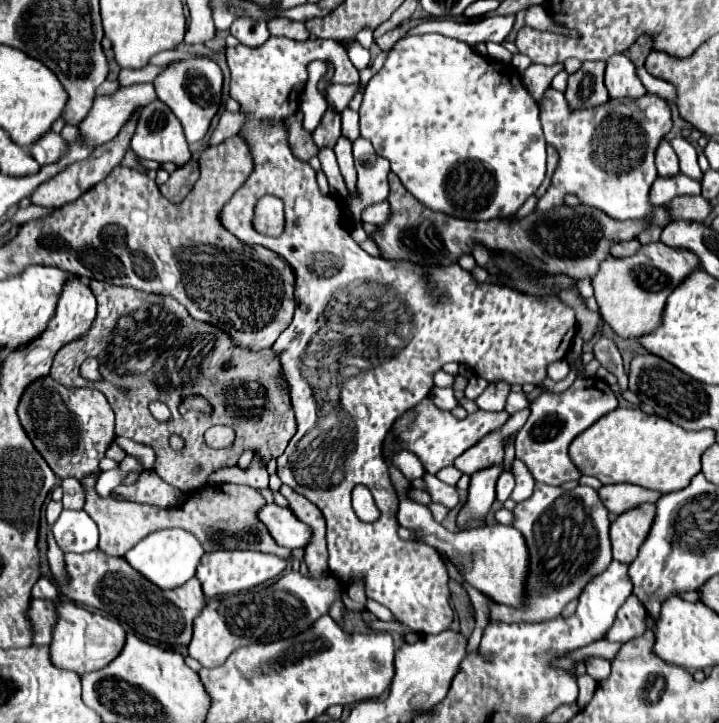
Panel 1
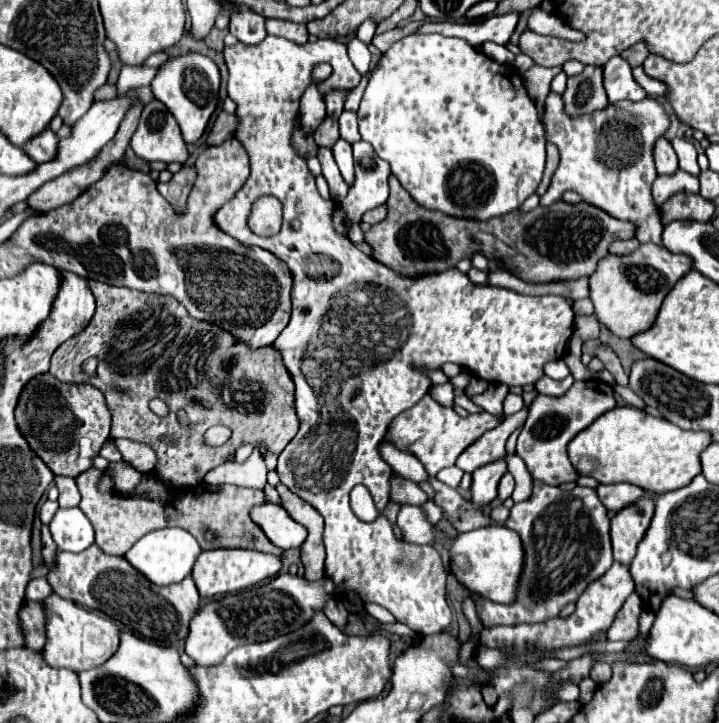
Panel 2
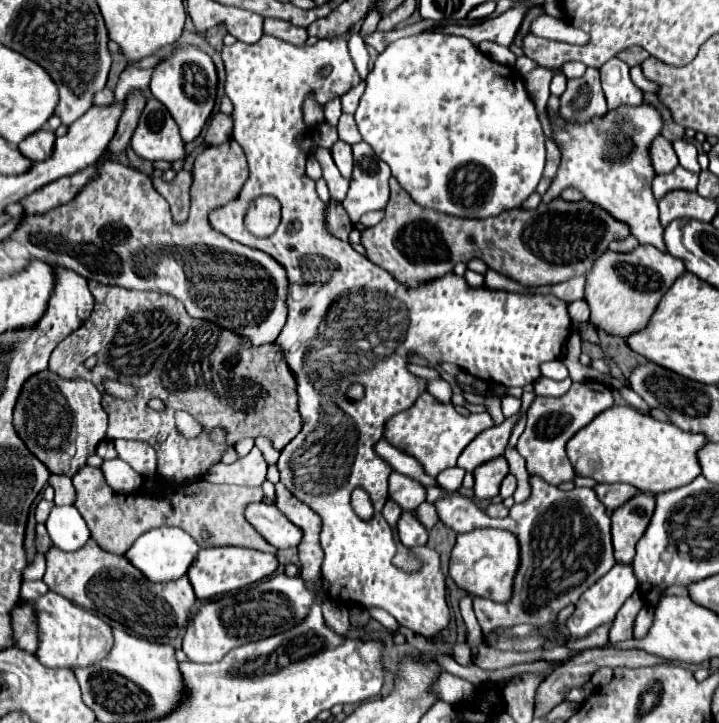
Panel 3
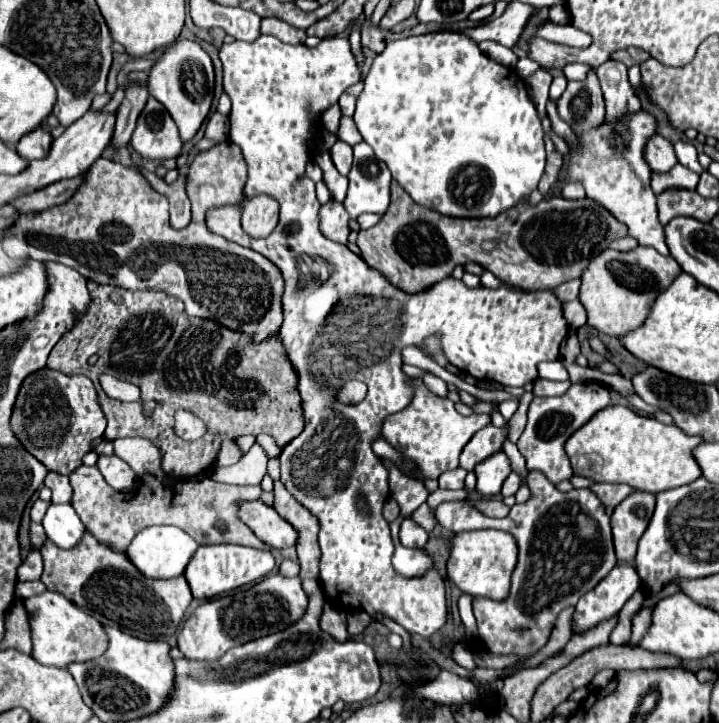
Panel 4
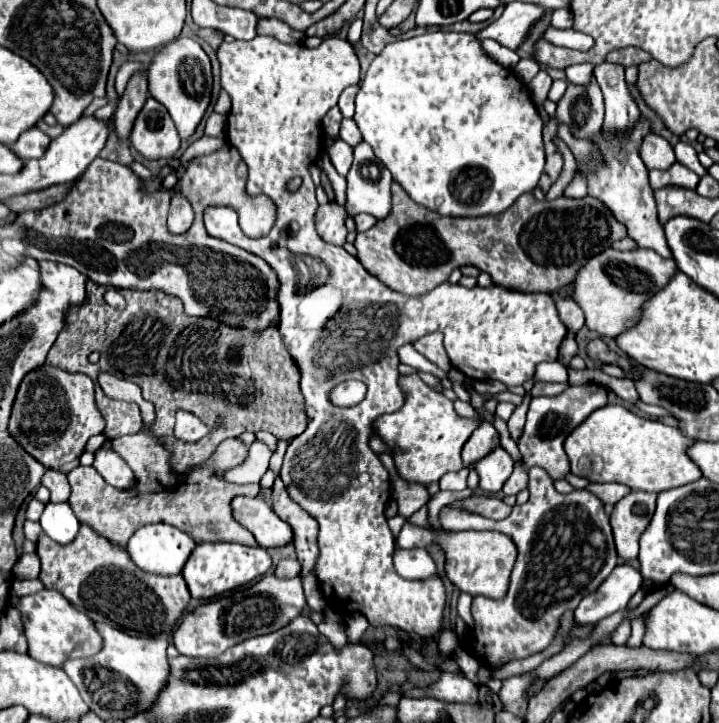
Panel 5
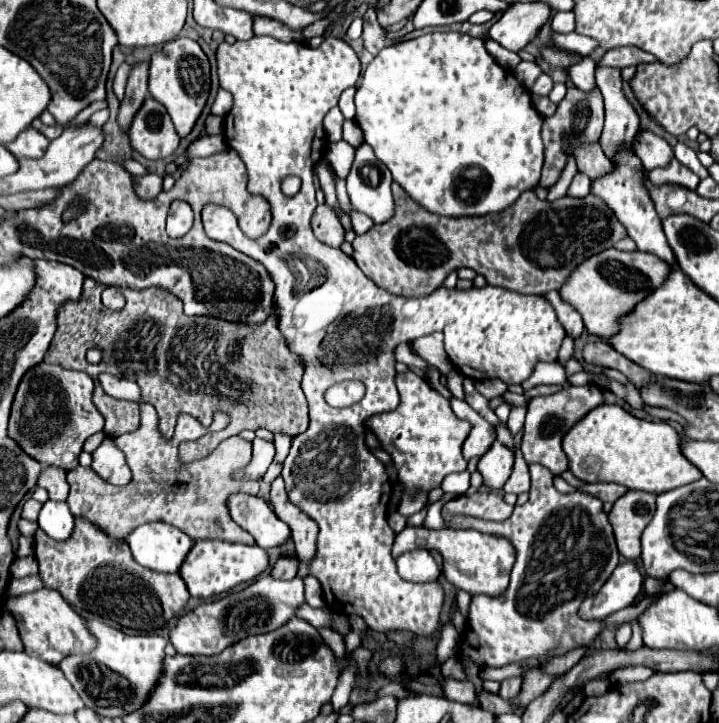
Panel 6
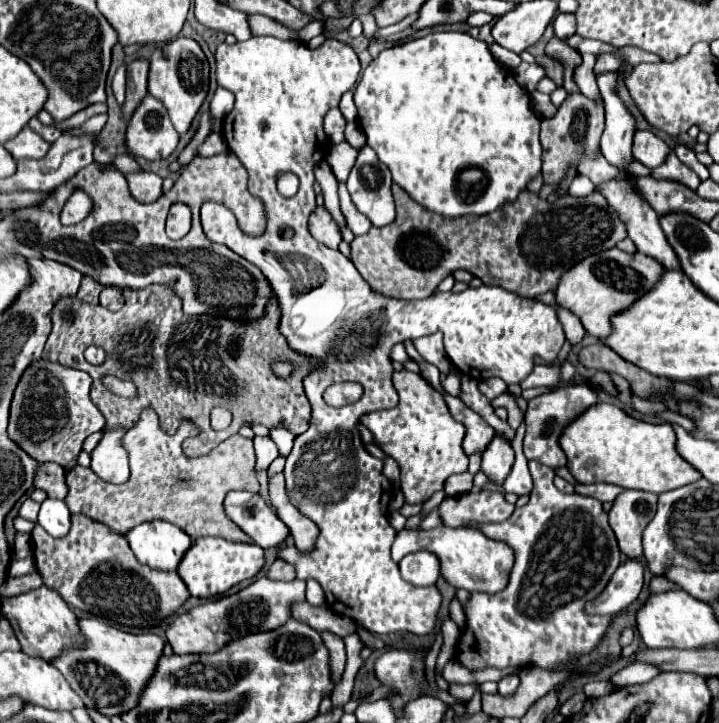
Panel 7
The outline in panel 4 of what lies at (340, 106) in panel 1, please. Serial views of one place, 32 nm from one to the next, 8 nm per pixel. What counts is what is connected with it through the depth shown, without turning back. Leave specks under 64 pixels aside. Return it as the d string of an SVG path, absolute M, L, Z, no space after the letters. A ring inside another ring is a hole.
M334 104L332 108L328 108L326 112L324 112L324 116L322 116L322 126L328 130L328 132L332 132L332 134L336 134L338 132L338 124L340 124L340 106L338 104Z

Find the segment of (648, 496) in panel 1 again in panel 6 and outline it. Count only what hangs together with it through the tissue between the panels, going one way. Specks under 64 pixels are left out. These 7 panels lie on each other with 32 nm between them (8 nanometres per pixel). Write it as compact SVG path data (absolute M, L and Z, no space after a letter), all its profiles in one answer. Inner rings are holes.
M582 484L578 490L596 496L602 502L616 502L626 492L626 488L620 484Z

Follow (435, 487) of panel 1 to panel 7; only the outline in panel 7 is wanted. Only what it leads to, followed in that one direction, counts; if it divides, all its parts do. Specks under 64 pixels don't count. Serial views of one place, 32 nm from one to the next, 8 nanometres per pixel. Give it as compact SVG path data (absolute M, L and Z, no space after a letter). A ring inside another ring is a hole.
M530 460L528 462L530 466L530 474L534 478L534 490L530 494L530 502L522 508L516 508L514 514L506 520L506 522L500 522L500 524L484 524L480 530L490 536L492 540L498 540L498 542L506 542L512 550L514 550L514 568L512 568L512 574L510 574L510 582L508 586L502 590L502 592L496 592L496 594L484 594L484 592L472 592L466 606L464 606L464 614L466 614L466 624L464 628L460 630L460 636L458 636L458 644L456 644L456 652L454 652L454 660L458 664L462 664L464 668L468 670L484 670L484 668L498 668L498 670L504 670L504 668L530 668L530 666L538 666L538 668L544 668L544 670L552 670L552 668L558 668L560 664L568 664L568 662L574 662L578 660L580 656L584 654L590 654L600 642L602 638L606 636L606 632L610 630L612 622L614 622L614 616L588 616L584 612L584 604L588 600L594 600L600 590L606 588L608 580L612 578L612 574L616 572L616 568L620 566L620 548L618 548L618 542L616 542L616 536L608 524L608 514L602 510L602 502L598 502L596 498L588 498L588 496L580 496L580 494L564 494L560 492L554 484L552 484L552 472L550 468L546 468L544 464L536 462L536 460Z

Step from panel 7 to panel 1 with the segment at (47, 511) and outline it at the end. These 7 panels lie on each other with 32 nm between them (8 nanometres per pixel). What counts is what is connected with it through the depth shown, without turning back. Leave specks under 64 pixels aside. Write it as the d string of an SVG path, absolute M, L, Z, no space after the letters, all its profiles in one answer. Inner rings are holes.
M62 510L52 524L52 534L64 552L90 552L98 548L98 528L84 510Z

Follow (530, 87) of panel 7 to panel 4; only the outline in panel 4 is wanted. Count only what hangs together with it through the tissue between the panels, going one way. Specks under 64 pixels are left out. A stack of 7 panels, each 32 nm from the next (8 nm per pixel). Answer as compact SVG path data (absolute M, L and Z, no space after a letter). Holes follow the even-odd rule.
M520 58L518 60L518 64L516 64L516 72L520 74L520 78L528 78L528 76L532 76L536 70L538 70L540 66L534 62L534 60L530 60L530 58Z

